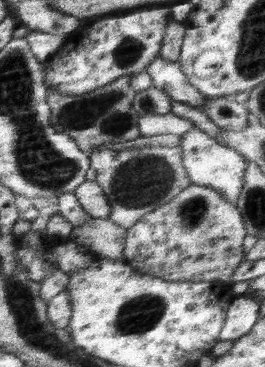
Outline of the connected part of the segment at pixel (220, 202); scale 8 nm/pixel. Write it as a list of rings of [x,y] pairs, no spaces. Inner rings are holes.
[[[191,184],[177,198],[162,207],[155,208],[127,229],[124,259],[135,271],[151,272],[163,280],[231,281],[233,272],[243,261],[243,239],[247,236],[239,209],[215,188]]]

